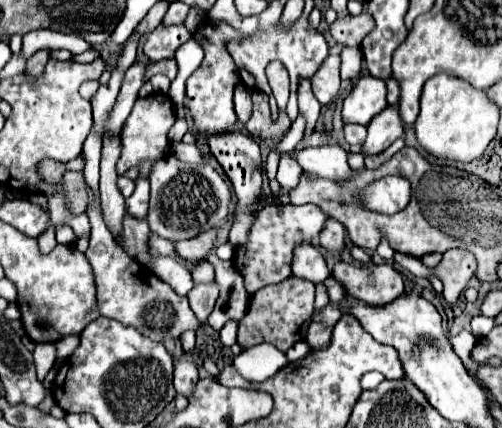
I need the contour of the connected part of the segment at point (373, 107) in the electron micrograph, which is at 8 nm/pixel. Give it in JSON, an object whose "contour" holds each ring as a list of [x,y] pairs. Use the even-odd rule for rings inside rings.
{"contour":[[[364,75],[358,79],[350,95],[344,99],[342,119],[344,123],[368,125],[374,115],[386,109],[386,85],[382,79]]]}

